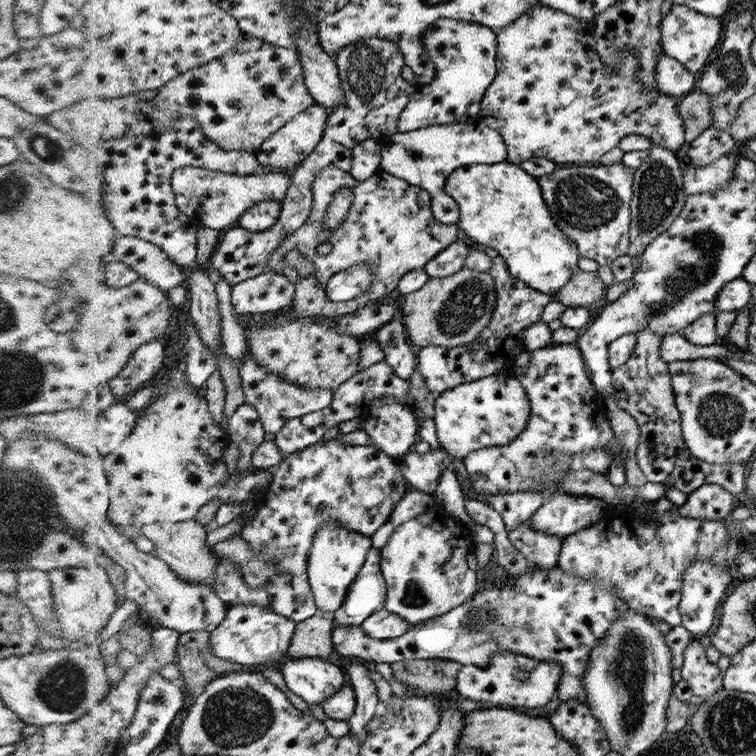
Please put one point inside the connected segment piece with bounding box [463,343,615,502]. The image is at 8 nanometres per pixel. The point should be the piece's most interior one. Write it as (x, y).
(565, 420)

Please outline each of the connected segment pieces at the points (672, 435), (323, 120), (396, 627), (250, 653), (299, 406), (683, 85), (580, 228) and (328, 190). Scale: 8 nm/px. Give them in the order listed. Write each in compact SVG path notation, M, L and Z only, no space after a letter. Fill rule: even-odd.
M648 329L640 330L637 335L637 343L633 355L622 366L612 371L612 391L611 396L620 409L630 414L637 422L639 428L639 440L636 452L636 462L642 474L646 476L647 482L654 484L666 484L670 482L674 488L685 493L691 493L693 490L704 484L716 484L730 491L735 497L745 490L744 467L742 464L708 464L698 460L685 444L682 436L680 416L676 403L674 402L674 391L671 385L669 368L667 362L661 359L660 345L663 334L650 332Z
M322 105L311 106L306 112L299 114L292 122L289 122L282 130L271 136L258 150L255 151L259 161L266 166L273 166L275 170L292 173L318 148L327 133L327 126L332 111Z
M384 608L366 618L361 627L370 638L389 639L402 637L411 625L407 619Z
M260 605L230 607L226 620L212 632L211 645L216 656L242 665L261 665L292 658L290 649L299 622Z
M248 355L244 359L241 366L241 375L249 403L259 411L268 433L277 434L284 429L288 421L329 408L335 400L334 390L307 388L303 384L295 384L281 374L268 372L267 368L264 368L254 356L250 357Z
M660 53L656 63L657 90L659 92L682 98L685 94L695 90L696 78L678 60L672 59L670 55Z
M622 161L611 165L580 164L557 168L539 177L543 198L560 230L564 231L579 249L580 256L596 260L602 266L610 266L616 258L630 253L631 202L634 197L635 169Z
M336 166L324 168L314 184L314 208L308 222L278 249L270 259L267 270L286 276L293 275L293 281L298 285L296 300L293 304L296 318L333 317L354 312L369 302L381 301L381 297L396 293L400 279L414 269L422 269L438 253L458 241L458 224L440 224L431 210L431 195L419 186L412 186L404 179L388 174L381 167L366 180L356 180L349 172L344 172ZM334 194L352 198L351 208L339 229L331 233L325 228L325 218ZM326 240L333 245L330 254L325 257L318 254L318 246ZM299 250L317 266L311 277L292 274L287 261L287 254ZM370 263L373 266L373 283L362 296L348 304L336 304L336 312L330 312L328 304L328 285L332 277L341 270L354 265Z

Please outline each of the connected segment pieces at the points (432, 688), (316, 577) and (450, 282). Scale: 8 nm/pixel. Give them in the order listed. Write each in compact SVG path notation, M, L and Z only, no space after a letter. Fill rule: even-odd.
M426 658L392 663L391 668L394 677L402 685L406 685L407 690L424 695L442 695L442 692L450 692L454 690L454 686L458 685L459 670L463 668L463 665L463 663L445 658Z
M336 521L327 522L323 526L309 558L309 577L318 606L322 610L321 615L331 617L342 606L349 586L358 576L372 546L374 544L370 537L356 534Z
M466 267L446 278L429 277L420 290L404 297L402 321L410 343L416 349L430 345L467 345L479 338L482 330L490 324L497 304L497 291L492 275Z

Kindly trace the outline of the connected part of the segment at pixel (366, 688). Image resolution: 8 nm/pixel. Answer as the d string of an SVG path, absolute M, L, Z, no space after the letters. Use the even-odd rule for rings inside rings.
M361 663L348 664L350 686L355 692L355 711L349 718L350 734L359 739L359 746L370 732L366 731L368 722L376 716L379 702L379 689L372 681L368 666Z

